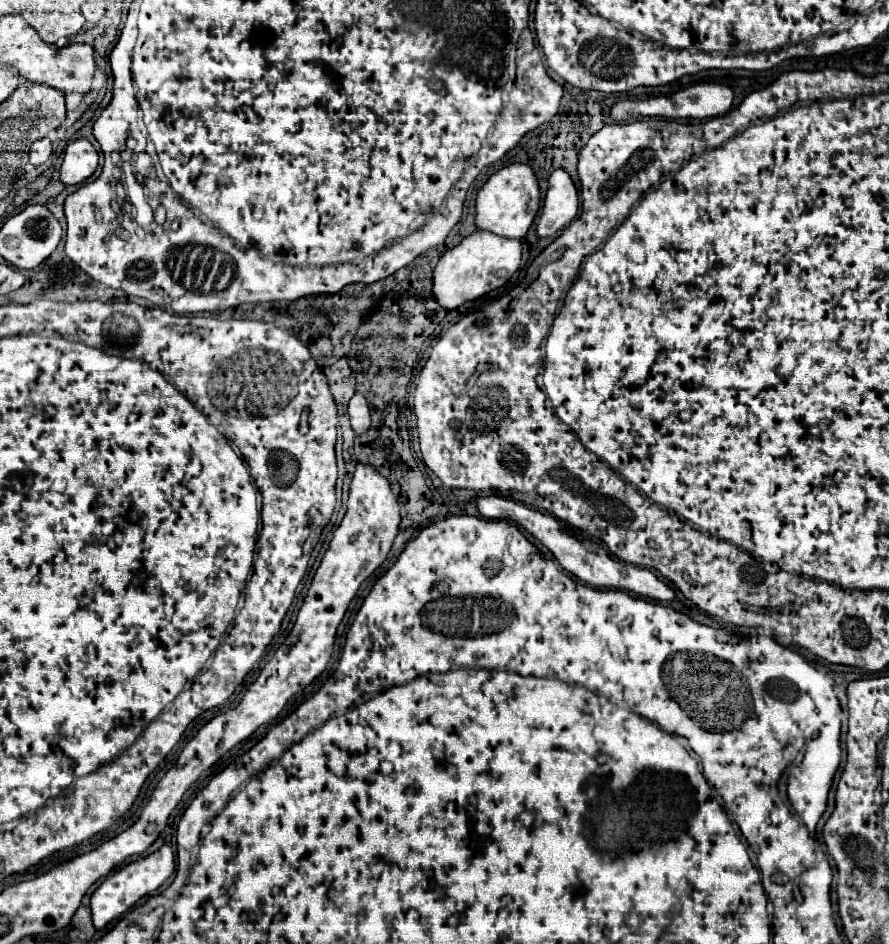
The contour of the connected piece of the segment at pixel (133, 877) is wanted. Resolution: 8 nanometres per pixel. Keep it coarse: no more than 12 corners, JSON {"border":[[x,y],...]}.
{"border":[[173,850],[137,858],[91,896],[95,928],[121,918],[175,872]]}

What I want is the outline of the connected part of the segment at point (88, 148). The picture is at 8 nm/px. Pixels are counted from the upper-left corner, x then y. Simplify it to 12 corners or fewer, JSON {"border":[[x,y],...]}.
{"border":[[87,138],[65,148],[61,182],[75,186],[99,164]]}

